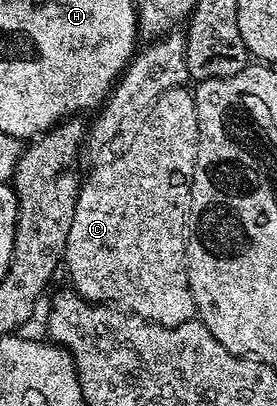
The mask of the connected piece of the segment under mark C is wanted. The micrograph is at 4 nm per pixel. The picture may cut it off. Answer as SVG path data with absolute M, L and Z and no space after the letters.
M179 86L158 96L140 124L132 143L117 158L83 179L62 262L66 270L68 266L71 289L88 301L119 306L159 326L177 326L194 318L188 283L188 232L200 129L193 91Z

